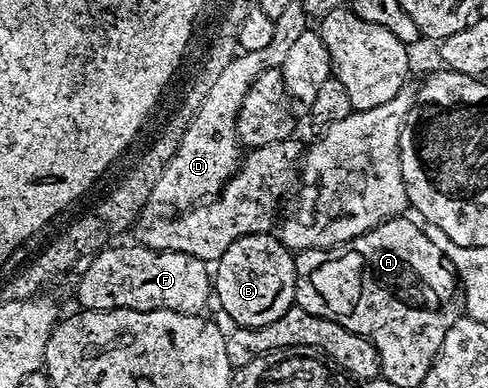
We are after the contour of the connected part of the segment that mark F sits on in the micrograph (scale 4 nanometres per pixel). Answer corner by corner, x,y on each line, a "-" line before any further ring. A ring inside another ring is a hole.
113,247
99,250
85,262
86,270
78,281
78,301
82,309
135,309
136,311
156,311
167,309
177,313
203,312
202,308
212,301
212,273
207,262
199,257
182,253
179,249
163,248
162,253
154,249
138,249
135,253
126,253
118,257

